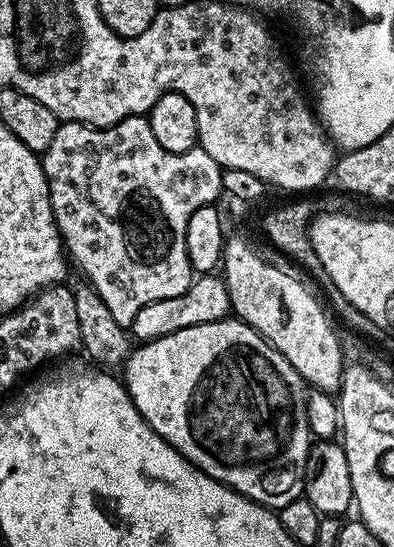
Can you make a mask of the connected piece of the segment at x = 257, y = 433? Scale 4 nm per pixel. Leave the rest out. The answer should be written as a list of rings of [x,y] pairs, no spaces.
[[[228,318],[217,322],[205,322],[201,326],[189,326],[185,330],[177,330],[177,334],[165,334],[165,338],[148,340],[140,343],[127,358],[125,365],[125,387],[131,401],[145,418],[145,422],[155,433],[167,440],[188,462],[194,464],[205,475],[212,476],[217,482],[227,484],[234,492],[249,497],[253,502],[278,510],[289,506],[289,502],[300,499],[304,495],[303,482],[307,474],[307,459],[311,453],[313,437],[309,418],[307,417],[307,392],[305,381],[293,366],[289,366],[289,358],[281,354],[273,345],[268,344],[255,329],[238,318]]]

